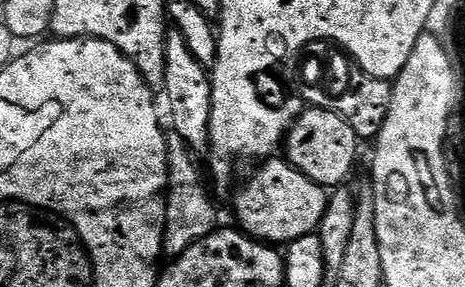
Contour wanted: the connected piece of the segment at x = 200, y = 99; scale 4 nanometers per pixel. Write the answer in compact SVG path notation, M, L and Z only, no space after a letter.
M172 28L168 32L166 44L166 76L162 93L168 97L168 110L172 113L171 129L182 140L188 142L193 152L207 151L210 146L208 133L210 132L210 112L212 111L212 75L209 67L204 66L190 52L189 45L180 35L180 31Z

